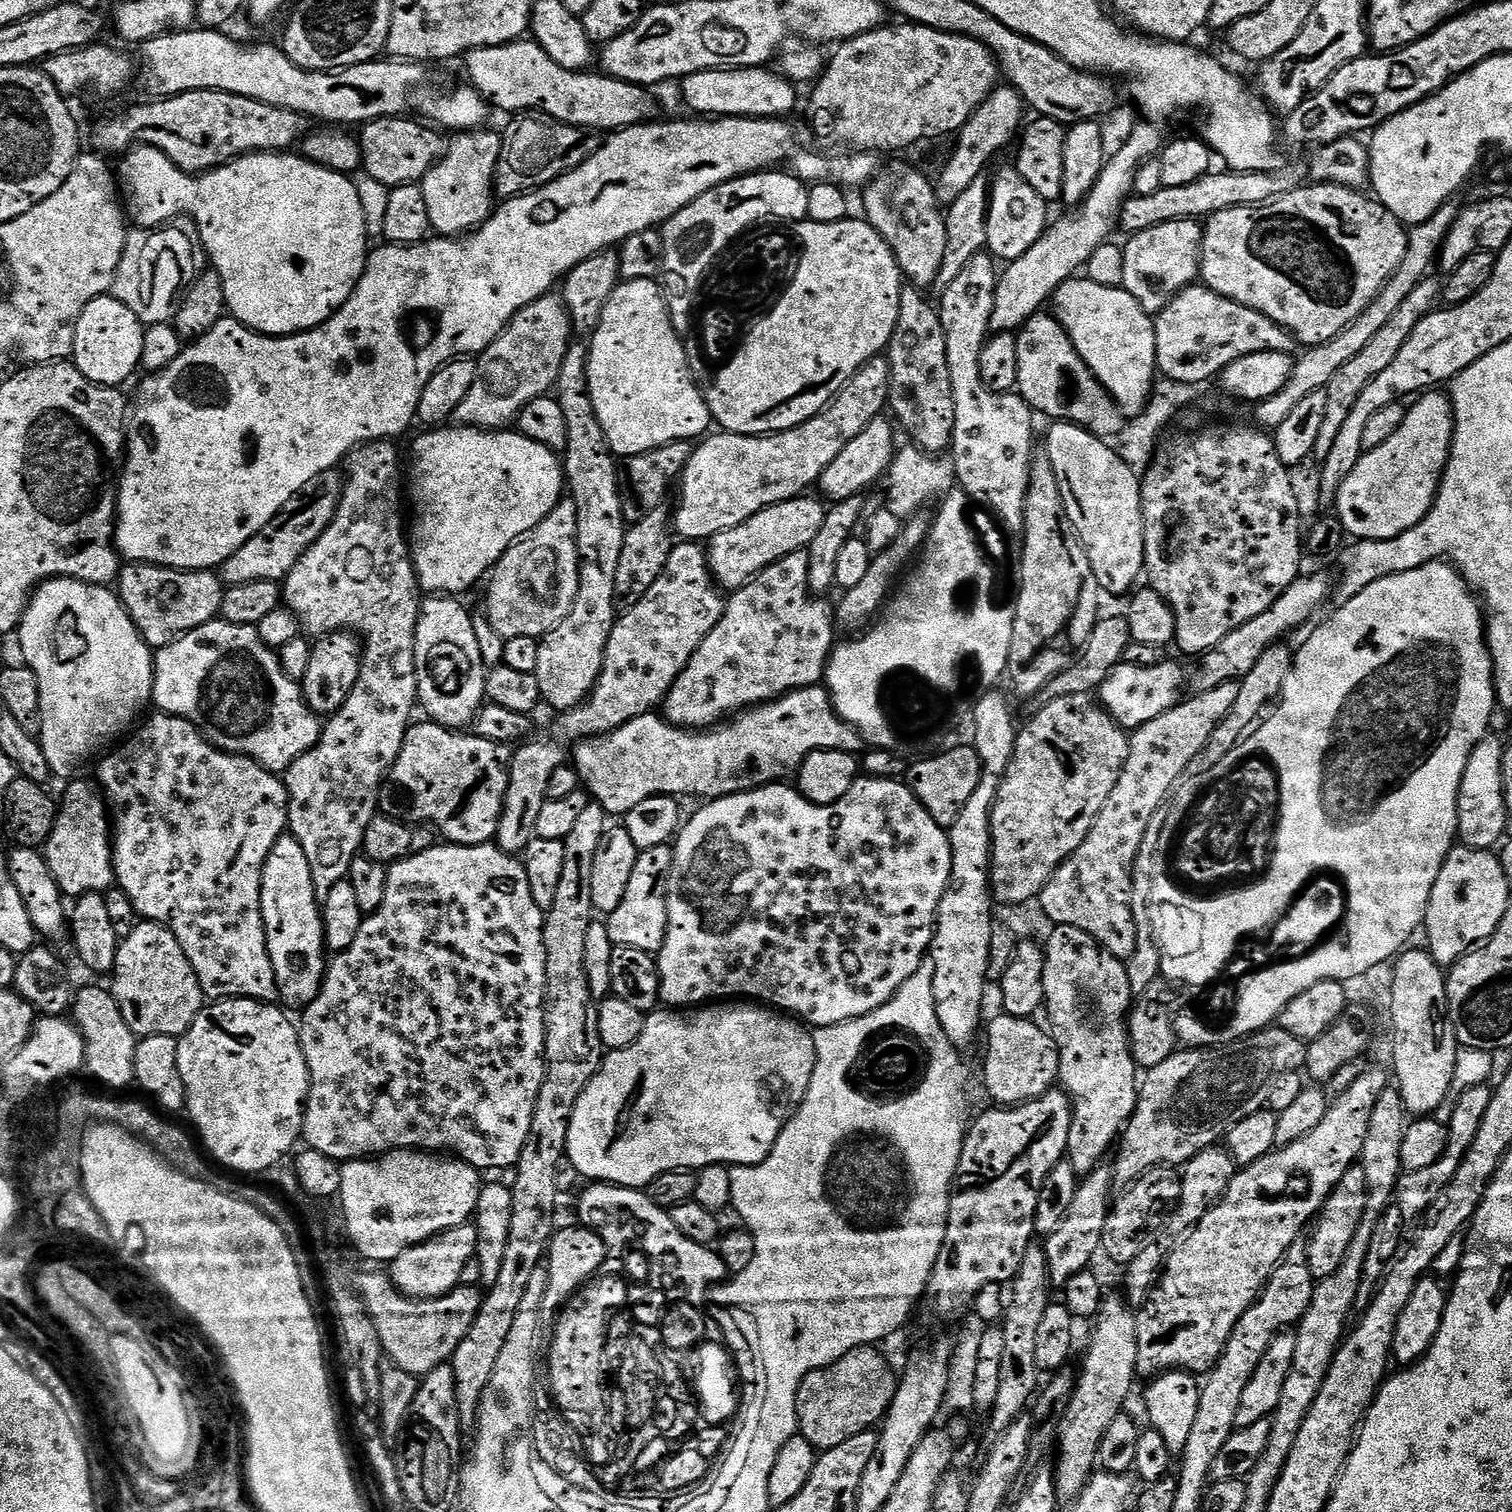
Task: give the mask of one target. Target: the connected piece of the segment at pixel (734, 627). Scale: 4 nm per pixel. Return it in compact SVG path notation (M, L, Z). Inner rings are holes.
M807 551L795 552L794 554L786 554L786 558L766 566L766 570L759 572L756 578L751 580L749 584L744 585L743 588L735 589L727 597L724 613L718 622L718 626L714 626L714 630L710 630L710 634L704 639L702 646L698 646L698 650L694 650L694 658L690 658L686 670L682 670L682 674L678 674L678 678L674 682L674 686L670 686L668 696L664 699L662 705L663 719L667 720L670 724L676 725L677 728L707 730L721 723L725 718L731 717L733 714L739 714L753 706L766 704L770 700L778 700L786 693L795 692L798 688L811 688L819 685L825 679L828 671L828 659L832 657L832 649L838 640L838 637L836 637L838 628L833 605L831 603L828 605L824 601L827 599L817 598L812 593L808 585L809 578L810 558Z

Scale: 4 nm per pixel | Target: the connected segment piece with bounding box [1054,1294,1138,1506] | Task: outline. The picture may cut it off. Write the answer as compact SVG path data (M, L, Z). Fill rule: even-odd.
M1105 1295L1096 1322L1092 1341L1088 1344L1088 1353L1084 1356L1084 1365L1076 1376L1076 1389L1072 1392L1058 1429L1054 1475L1056 1493L1064 1506L1080 1497L1082 1490L1097 1471L1096 1455L1102 1442L1102 1434L1106 1434L1110 1422L1114 1422L1114 1418L1125 1411L1124 1403L1132 1392L1132 1383L1137 1383L1138 1380L1138 1322L1132 1305L1123 1295Z

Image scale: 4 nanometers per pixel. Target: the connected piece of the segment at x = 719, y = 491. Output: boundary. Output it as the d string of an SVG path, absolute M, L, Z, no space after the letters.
M881 354L865 362L848 379L848 385L817 416L797 428L766 436L739 436L720 430L717 431L717 436L709 435L701 439L693 447L692 456L678 481L680 505L674 508L675 535L684 542L707 542L722 530L730 530L746 522L766 506L805 495L811 489L808 487L811 484L813 487L819 481L826 466L830 466L830 462L834 462L834 458L838 458L838 454L842 454L842 450L846 450L846 446L854 442L854 438L858 438L858 434L862 434L862 430L866 430L866 426L870 426L870 422L883 413L880 411L889 407L890 386L891 366L887 355Z

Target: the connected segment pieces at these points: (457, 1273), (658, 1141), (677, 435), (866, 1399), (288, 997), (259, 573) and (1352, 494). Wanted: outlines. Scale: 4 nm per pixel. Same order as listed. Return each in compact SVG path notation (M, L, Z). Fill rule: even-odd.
M469 1222L451 1228L431 1240L410 1246L390 1262L392 1284L404 1296L414 1300L433 1300L454 1291L460 1284L462 1270L476 1254L476 1225Z
M716 1002L711 1006L692 1006L687 1011L657 1010L647 1013L644 1017L642 1034L638 1034L638 1042L609 1051L600 1061L596 1076L586 1086L586 1090L582 1090L578 1106L574 1106L568 1131L567 1163L572 1163L585 1176L585 1181L618 1184L622 1188L640 1190L667 1172L699 1170L711 1164L751 1166L762 1163L770 1155L774 1142L778 1142L783 1133L784 1125L796 1115L800 1105L805 1103L808 1087L816 1069L814 1035L799 1019L768 1006L724 1007L728 1006Z
M625 280L612 292L611 298L606 302L606 306L602 310L602 318L598 322L598 326L593 328L590 333L590 343L588 344L588 389L590 390L590 398L594 402L594 414L598 414L598 422L606 434L613 453L620 458L649 452L655 448L672 444L675 440L695 441L697 438L703 437L709 431L709 429L707 430L708 424L713 423L713 418L708 413L708 403L704 400L704 393L701 392L700 385L697 383L691 366L688 364L688 349L685 341L682 339L681 333L674 330L672 315L668 312L665 293L656 280Z
M873 1345L855 1348L830 1366L811 1371L799 1384L795 1396L797 1429L818 1452L840 1446L883 1419L899 1381L878 1351Z
M290 834L280 836L278 842L274 842L274 850L270 850L266 858L262 874L262 918L268 935L268 953L276 979L276 990L279 999L284 999L283 1003L289 1009L307 1008L320 993L320 984L326 971L321 907L314 890L310 862L306 862L302 846Z
M333 470L318 474L318 478L312 480L311 490L286 502L284 509L265 528L258 530L254 538L234 550L234 554L230 554L230 558L226 558L222 566L223 583L231 586L259 580L283 581L290 574L290 570L294 570L298 558L302 558L302 554L306 554L306 550L314 546L314 542L318 542L326 526L330 526L336 507L340 505L340 496L344 493L345 477L338 473L339 471Z
M1429 390L1415 401L1416 405L1398 420L1394 435L1386 438L1382 446L1365 452L1358 466L1350 470L1346 482L1338 490L1334 501L1335 515L1339 516L1345 533L1356 540L1389 540L1422 522L1436 501L1436 491L1440 488L1440 480L1448 469L1448 455L1452 449L1454 434L1454 418L1452 402L1440 390Z

